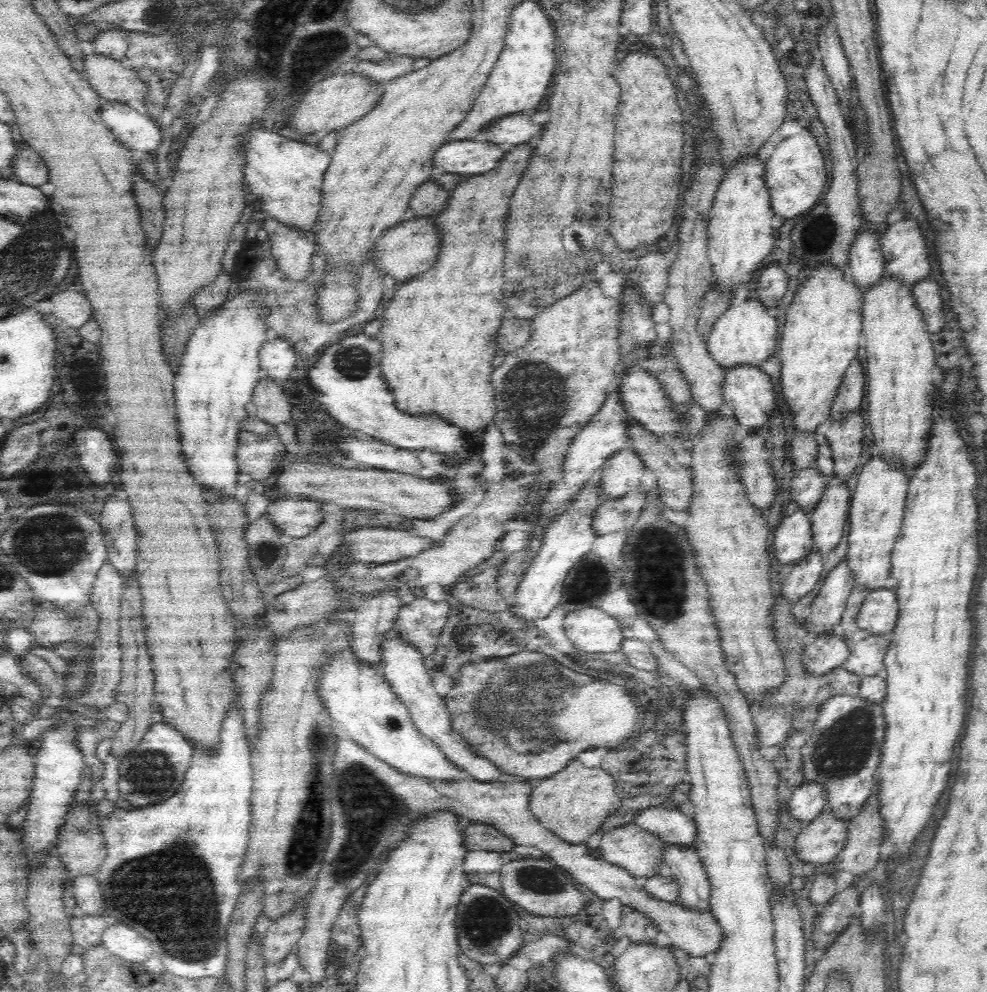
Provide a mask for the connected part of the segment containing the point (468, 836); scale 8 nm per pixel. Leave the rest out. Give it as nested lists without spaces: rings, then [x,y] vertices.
[[[486,824],[465,825],[464,847],[468,851],[488,850],[501,853],[512,851],[515,846],[508,837]]]

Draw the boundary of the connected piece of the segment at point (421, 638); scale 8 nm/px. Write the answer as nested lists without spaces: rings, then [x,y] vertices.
[[[418,597],[399,611],[395,620],[398,635],[412,643],[426,658],[436,650],[449,615],[446,601],[433,602]]]

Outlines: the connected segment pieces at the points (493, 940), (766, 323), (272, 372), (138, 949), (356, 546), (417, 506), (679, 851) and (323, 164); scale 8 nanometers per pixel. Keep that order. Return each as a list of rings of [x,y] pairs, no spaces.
[[[471,883],[470,886],[463,891],[461,899],[457,904],[456,930],[458,933],[458,941],[460,946],[459,954],[468,956],[470,960],[488,966],[488,964],[498,964],[504,966],[508,964],[511,958],[521,952],[523,948],[523,932],[520,924],[521,918],[516,910],[516,905],[504,898],[501,891],[488,888],[482,884]]]
[[[752,298],[742,302],[740,305],[728,307],[720,316],[718,322],[714,324],[712,332],[706,337],[706,347],[709,356],[721,368],[726,370],[735,369],[740,364],[748,364],[749,366],[759,366],[773,356],[776,352],[776,342],[778,335],[780,335],[781,328],[777,326],[777,319],[773,311],[769,308],[762,306],[757,298]]]
[[[284,339],[264,341],[259,352],[260,369],[276,385],[282,387],[298,366],[292,345]]]
[[[127,924],[108,925],[101,944],[108,953],[131,963],[143,963],[153,955],[149,941]]]
[[[369,528],[344,534],[346,557],[351,562],[382,565],[402,558],[418,556],[432,548],[435,540],[394,529]]]
[[[290,464],[278,478],[280,490],[288,494],[304,494],[319,502],[334,502],[342,510],[363,510],[376,514],[402,517],[404,520],[423,521],[438,518],[452,508],[450,488],[438,478],[402,476],[382,470],[348,470],[332,464]]]
[[[666,845],[663,849],[663,873],[668,877],[673,877],[679,884],[679,896],[682,907],[688,907],[700,913],[709,912],[710,881],[706,877],[706,871],[694,847]]]
[[[258,125],[246,132],[246,140],[241,144],[245,158],[243,183],[247,192],[254,194],[261,202],[261,209],[280,223],[302,229],[313,238],[313,226],[319,217],[323,192],[323,176],[331,158],[317,145],[302,144],[282,138]]]

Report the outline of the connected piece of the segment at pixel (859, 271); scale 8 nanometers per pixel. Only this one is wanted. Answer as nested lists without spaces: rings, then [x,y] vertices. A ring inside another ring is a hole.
[[[862,216],[862,226],[850,248],[849,274],[864,298],[861,308],[863,336],[866,337],[867,358],[864,360],[869,400],[868,421],[874,434],[874,448],[884,460],[898,461],[910,478],[925,460],[928,432],[934,404],[932,369],[936,358],[930,333],[911,291],[885,272],[881,239],[875,228]]]

